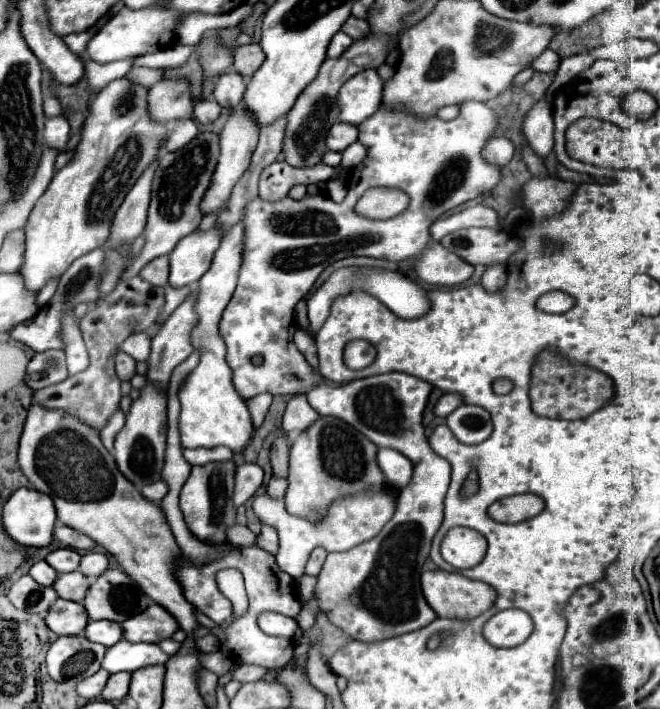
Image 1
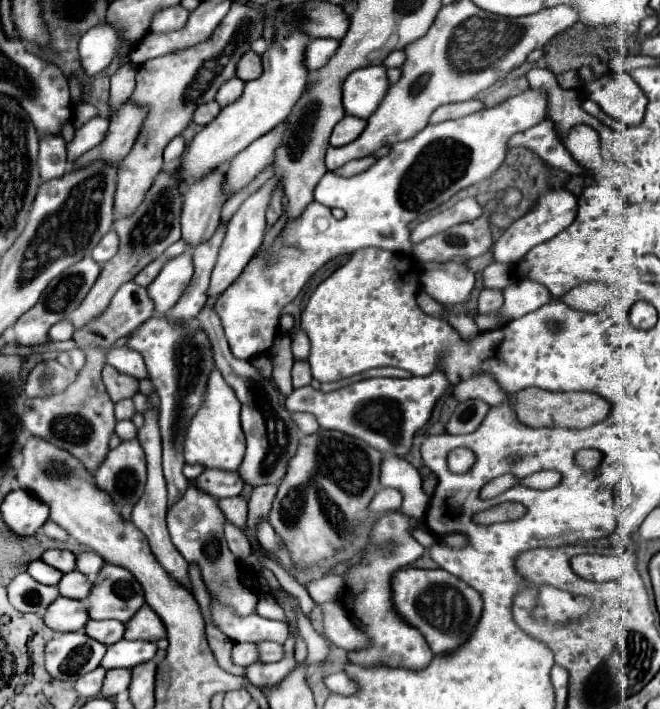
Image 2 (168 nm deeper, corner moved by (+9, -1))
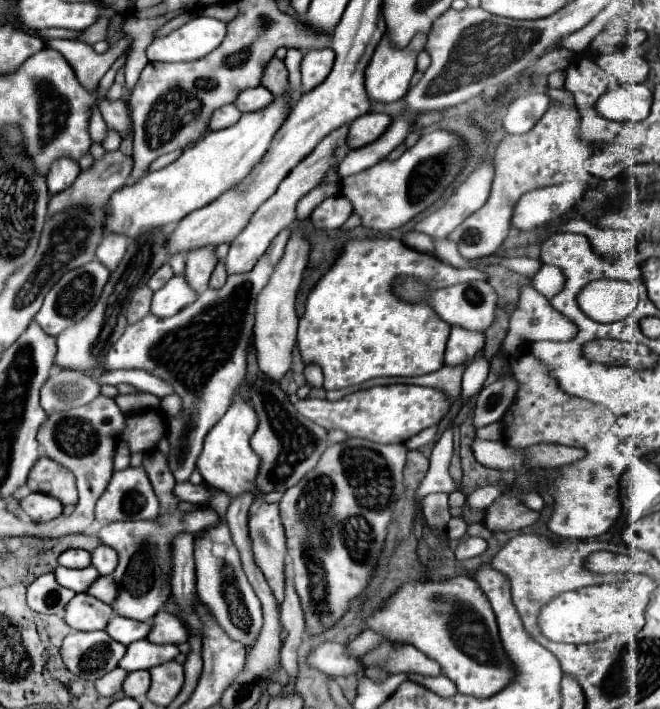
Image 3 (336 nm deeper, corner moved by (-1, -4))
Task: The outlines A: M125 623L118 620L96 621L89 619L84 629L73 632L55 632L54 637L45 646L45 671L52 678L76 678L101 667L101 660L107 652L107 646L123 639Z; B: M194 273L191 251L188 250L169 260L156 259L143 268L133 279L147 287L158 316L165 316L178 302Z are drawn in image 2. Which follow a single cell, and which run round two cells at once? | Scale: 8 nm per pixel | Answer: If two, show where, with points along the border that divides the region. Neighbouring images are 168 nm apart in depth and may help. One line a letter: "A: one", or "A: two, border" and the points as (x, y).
A: two, border (83, 629), (89, 636), (99, 640), (106, 647)
B: two, border (165, 260), (161, 270), (146, 286)

